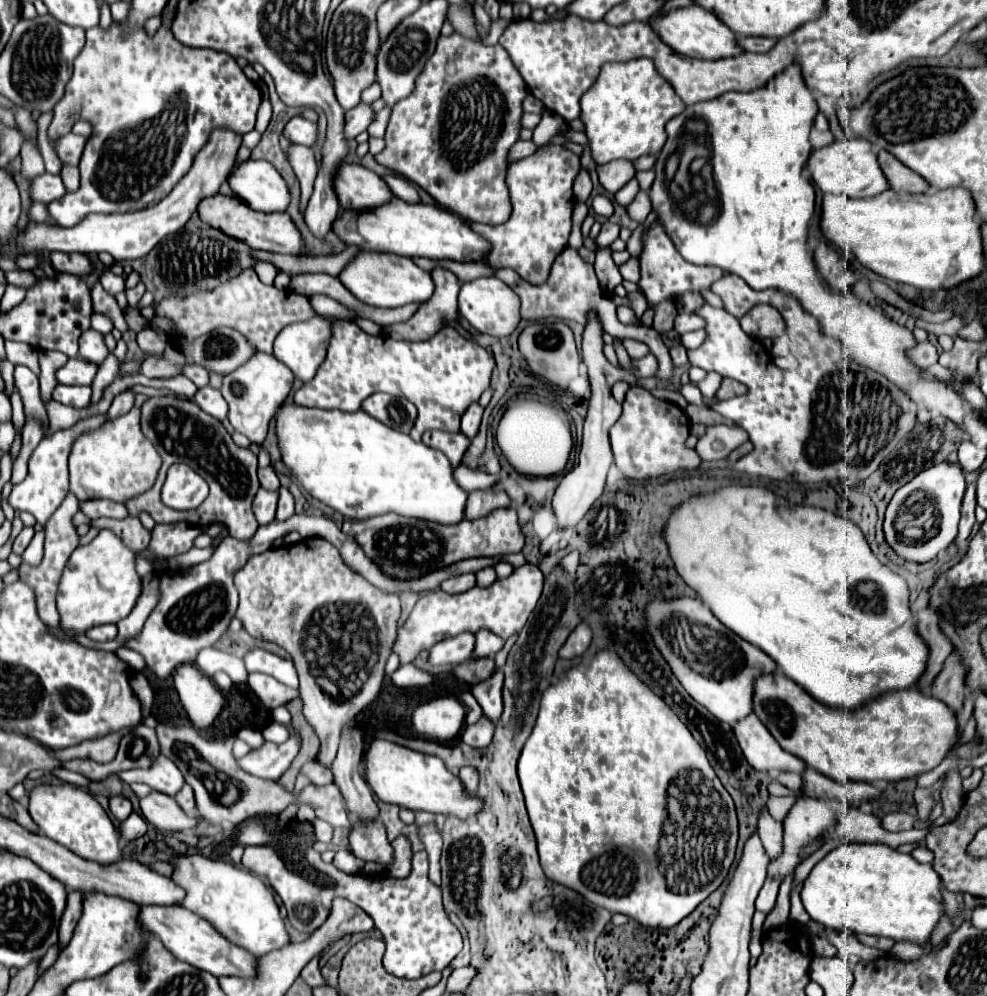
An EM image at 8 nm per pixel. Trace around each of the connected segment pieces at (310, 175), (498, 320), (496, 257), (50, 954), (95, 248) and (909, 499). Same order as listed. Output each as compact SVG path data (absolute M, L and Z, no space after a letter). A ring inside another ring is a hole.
M290 144L288 146L286 156L288 156L288 162L294 168L298 180L300 180L300 186L302 186L300 208L304 210L306 208L306 202L308 202L308 198L312 194L312 184L314 184L314 178L316 178L316 172L318 172L316 156L314 156L312 150L308 150L304 146L296 146L296 144Z
M496 276L490 278L476 278L464 282L458 296L458 310L470 322L470 326L480 334L490 334L494 338L510 336L520 322L520 300L518 296Z
M548 144L546 148L538 148L532 156L516 160L508 166L506 174L506 184L510 188L510 198L512 198L512 216L508 222L500 226L488 226L488 224L470 224L474 232L478 230L480 236L490 240L492 250L484 258L490 262L496 270L498 268L512 268L516 270L524 280L532 284L542 284L548 274L554 258L562 252L562 248L568 244L570 230L572 230L572 206L574 206L574 196L572 196L572 184L580 172L580 158L570 152L564 146L558 144Z
M52 946L52 948L46 952L46 956L40 960L40 964L38 964L38 976L44 974L44 972L56 962L56 956L58 956L58 946Z
M214 130L208 144L196 154L190 172L176 184L176 188L164 200L160 200L150 208L138 212L126 212L126 214L90 214L74 228L30 222L26 232L20 234L22 238L18 238L22 254L32 250L50 250L50 252L60 250L60 252L80 252L80 254L108 252L114 256L116 262L144 258L162 238L178 232L190 220L190 216L198 210L198 202L202 202L202 198L218 194L220 184L228 178L234 166L234 158L240 148L240 142L242 136L230 130Z
M940 462L940 464L920 472L914 480L910 480L906 486L902 486L902 490L898 490L898 494L894 494L894 498L890 500L890 504L886 508L886 520L884 520L886 542L896 550L898 556L902 556L906 560L912 560L912 562L918 562L918 564L932 560L940 550L948 548L958 534L960 504L962 504L964 488L966 488L964 472L962 472L958 462L956 464ZM926 512L928 512L928 516L926 516ZM916 522L920 522L920 524L916 524ZM896 524L930 526L930 530L926 532L930 538L906 544L902 540L900 532L896 530Z

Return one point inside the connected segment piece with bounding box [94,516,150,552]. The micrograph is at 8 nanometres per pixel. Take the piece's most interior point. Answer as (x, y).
(137, 537)

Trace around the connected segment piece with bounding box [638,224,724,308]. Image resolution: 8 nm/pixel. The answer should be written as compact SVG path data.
M654 224L644 240L644 250L640 254L640 290L644 292L648 306L656 308L660 302L674 302L686 292L696 292L702 294L704 290L710 290L710 286L724 276L724 272L716 266L696 266L688 264L686 260L680 258L678 250L674 248L670 236L666 234L662 224Z

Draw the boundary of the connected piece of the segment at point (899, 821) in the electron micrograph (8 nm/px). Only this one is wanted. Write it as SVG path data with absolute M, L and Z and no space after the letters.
M892 812L882 818L882 828L888 832L900 832L900 830L912 830L914 828L914 816L906 812Z

